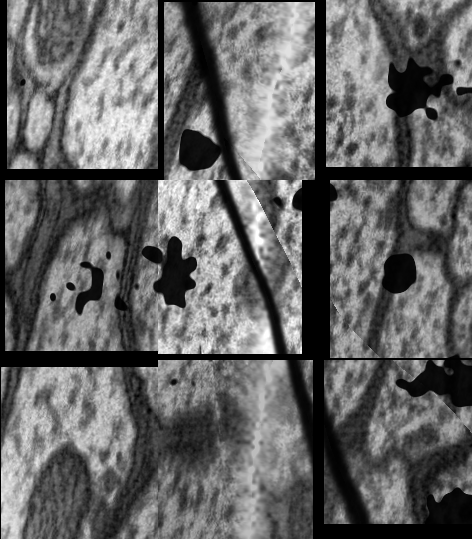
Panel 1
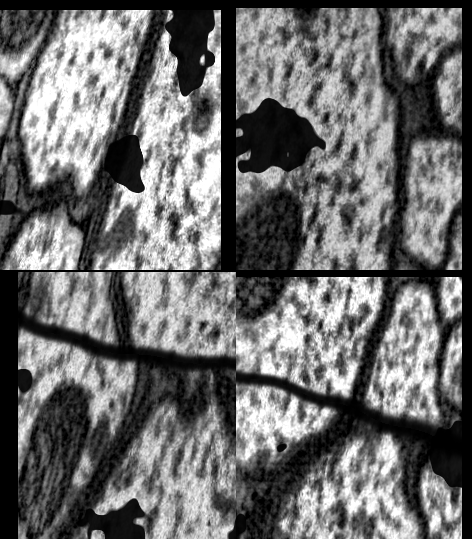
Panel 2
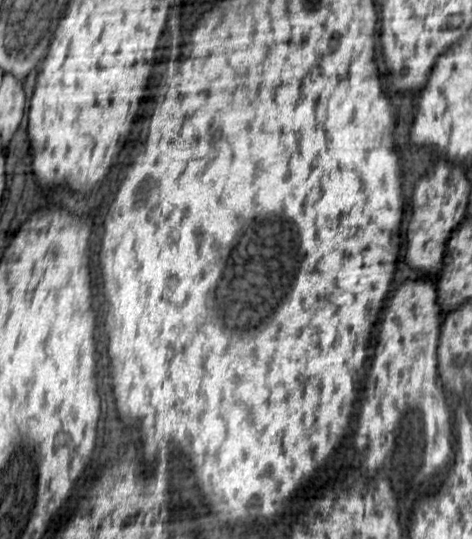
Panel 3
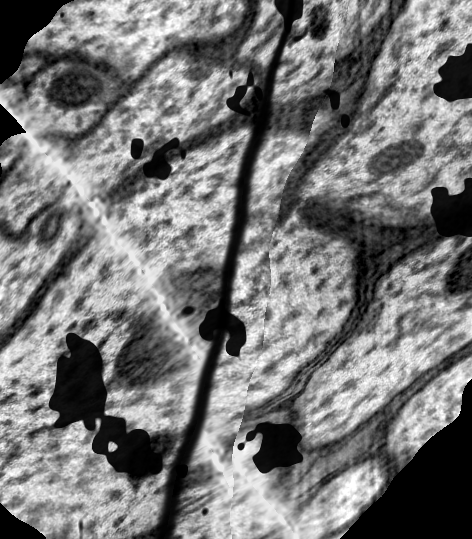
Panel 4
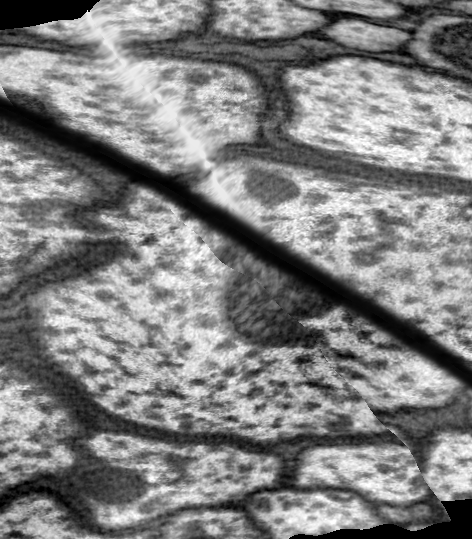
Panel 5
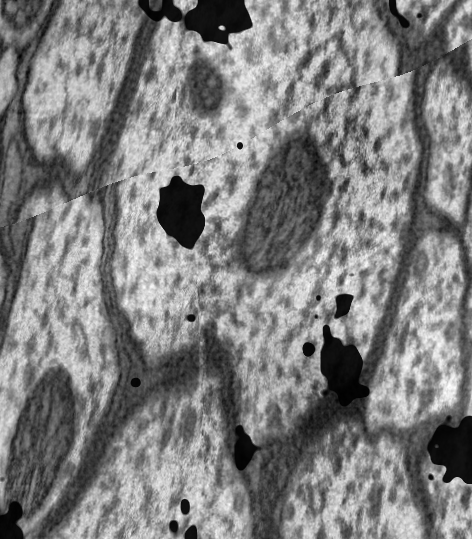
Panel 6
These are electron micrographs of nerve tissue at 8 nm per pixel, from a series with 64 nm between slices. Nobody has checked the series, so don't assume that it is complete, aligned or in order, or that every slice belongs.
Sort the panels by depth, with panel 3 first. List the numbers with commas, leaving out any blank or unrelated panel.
3, 5, 2, 1, 6, 4

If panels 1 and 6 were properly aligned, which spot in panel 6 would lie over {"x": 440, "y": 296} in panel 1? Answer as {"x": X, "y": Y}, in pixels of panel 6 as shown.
{"x": 457, "y": 286}

